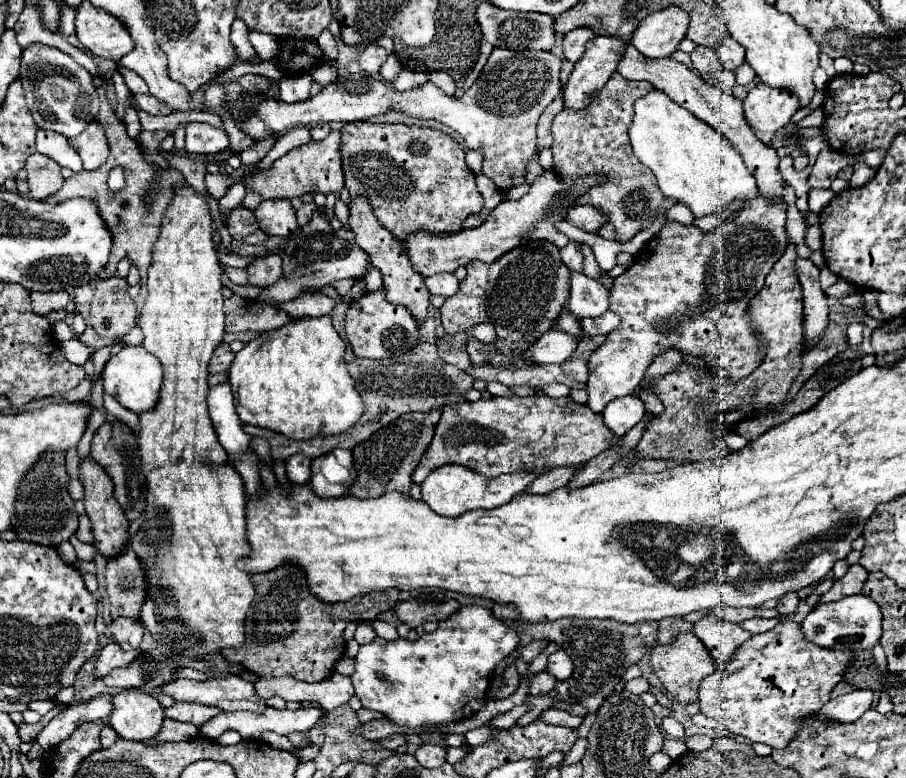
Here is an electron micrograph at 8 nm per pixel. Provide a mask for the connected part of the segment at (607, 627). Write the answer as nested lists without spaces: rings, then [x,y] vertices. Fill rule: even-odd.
[[[495,603],[491,611],[501,621],[515,621],[515,623],[509,623],[509,627],[519,635],[519,645],[515,647],[515,651],[511,651],[507,659],[503,659],[498,664],[491,686],[498,688],[501,685],[505,667],[515,663],[515,659],[519,657],[519,651],[527,643],[549,639],[557,643],[563,651],[567,651],[569,657],[573,659],[575,671],[571,679],[567,679],[567,685],[571,695],[579,701],[579,705],[589,709],[589,713],[595,713],[603,705],[603,701],[615,689],[619,689],[625,671],[657,645],[657,627],[659,627],[657,623],[627,625],[627,623],[615,623],[615,619],[557,619],[557,621],[545,621],[545,623],[521,623],[517,617],[517,611],[511,605]]]

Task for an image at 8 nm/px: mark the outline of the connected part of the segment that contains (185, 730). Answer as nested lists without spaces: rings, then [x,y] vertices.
[[[165,719],[163,727],[155,735],[155,739],[145,741],[145,745],[157,745],[157,743],[163,743],[163,741],[185,741],[185,739],[195,739],[197,735],[199,735],[199,731],[197,731],[195,725],[179,723],[179,721],[173,721],[173,719],[171,721]]]

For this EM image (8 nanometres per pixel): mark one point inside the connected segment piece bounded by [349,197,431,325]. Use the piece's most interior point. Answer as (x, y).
(402, 285)

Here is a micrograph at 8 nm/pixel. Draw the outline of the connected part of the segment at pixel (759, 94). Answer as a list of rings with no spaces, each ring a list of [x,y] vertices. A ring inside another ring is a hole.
[[[757,83],[743,101],[745,117],[755,133],[775,133],[787,125],[799,109],[799,99],[791,91],[771,89],[765,83]]]

